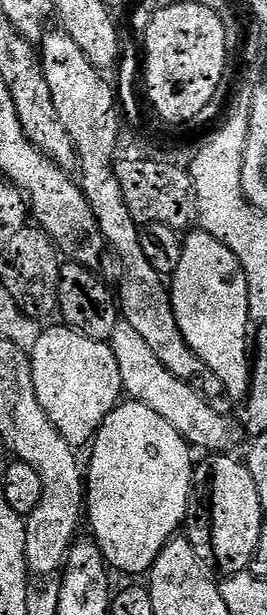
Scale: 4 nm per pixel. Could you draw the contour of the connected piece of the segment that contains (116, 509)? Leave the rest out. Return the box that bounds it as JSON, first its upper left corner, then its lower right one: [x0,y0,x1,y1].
[84,399,196,574]

